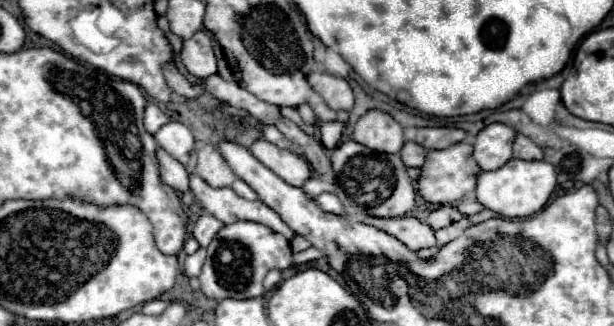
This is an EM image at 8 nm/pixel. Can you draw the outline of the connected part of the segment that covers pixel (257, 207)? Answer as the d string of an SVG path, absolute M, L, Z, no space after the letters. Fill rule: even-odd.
M190 175L190 191L194 193L196 201L202 205L202 209L222 223L234 223L234 221L258 221L274 229L276 233L282 233L286 239L294 237L294 231L278 217L276 211L272 211L268 205L264 205L260 199L248 201L236 195L230 187L214 189L202 177Z

